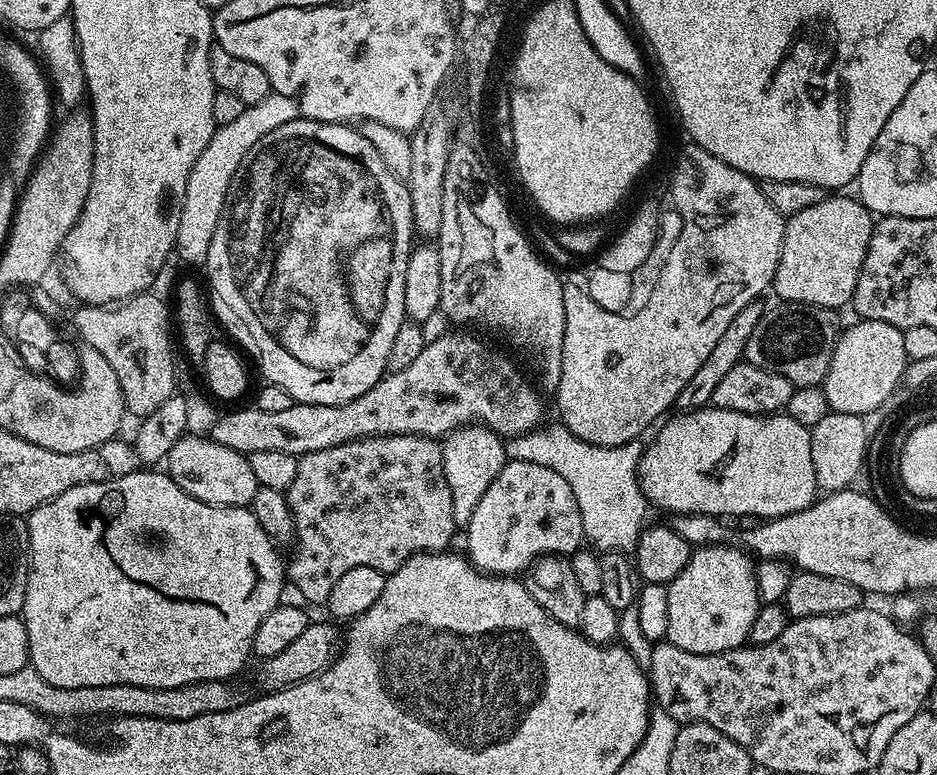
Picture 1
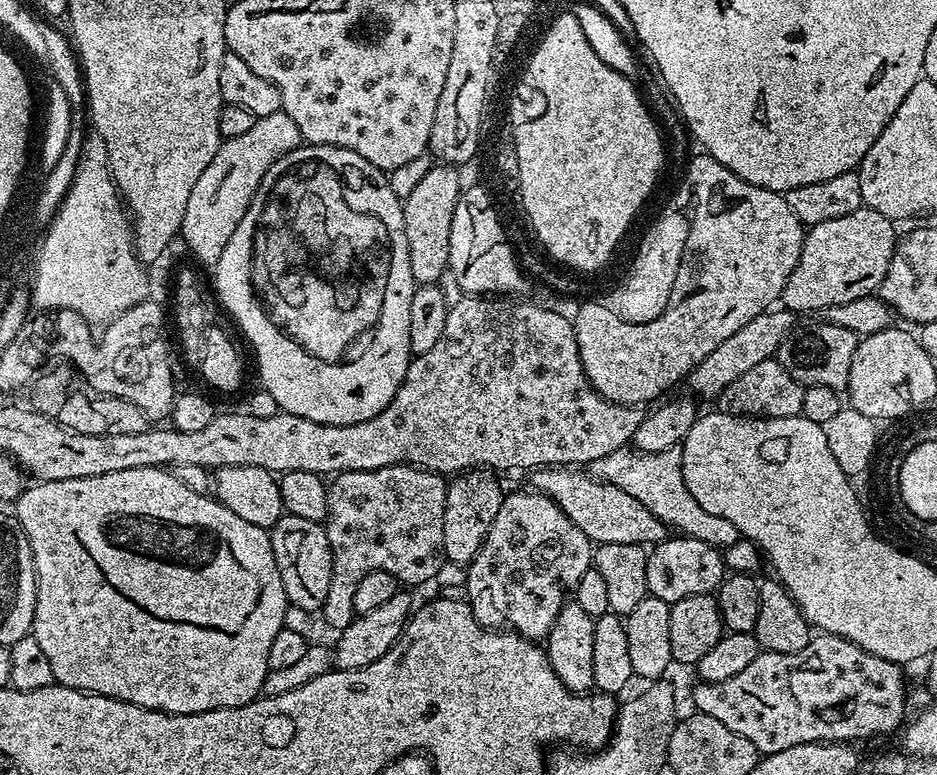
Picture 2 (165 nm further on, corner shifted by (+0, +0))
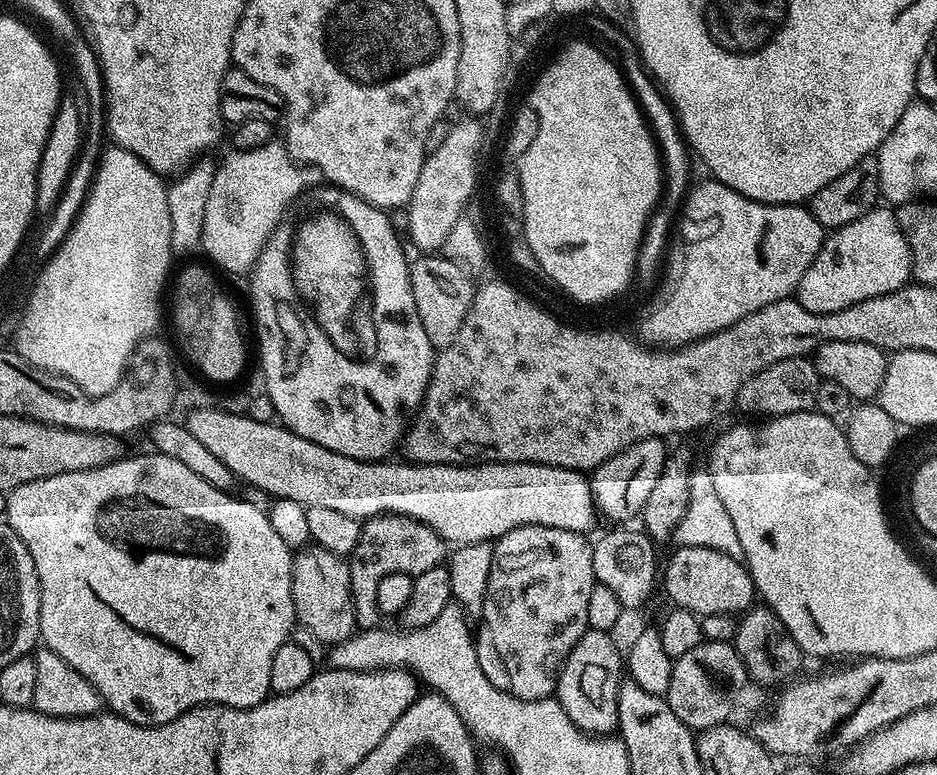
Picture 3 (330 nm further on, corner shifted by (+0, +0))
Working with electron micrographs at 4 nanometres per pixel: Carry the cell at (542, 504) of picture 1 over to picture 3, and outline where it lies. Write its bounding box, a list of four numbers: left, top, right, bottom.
[482,526,597,700]

